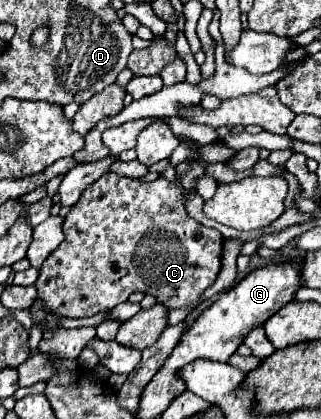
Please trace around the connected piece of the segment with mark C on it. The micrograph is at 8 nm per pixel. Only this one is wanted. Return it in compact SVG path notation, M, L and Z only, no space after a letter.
M194 164L188 174L178 176L180 184L172 184L162 176L146 184L108 172L88 186L64 218L64 242L46 258L36 280L38 298L46 302L46 308L60 312L64 318L84 318L112 310L120 302L126 302L132 292L152 294L170 310L198 306L206 288L214 284L222 268L224 244L224 236L218 230L198 224L184 208L182 188L194 188L196 178L204 174L204 166L206 164Z

